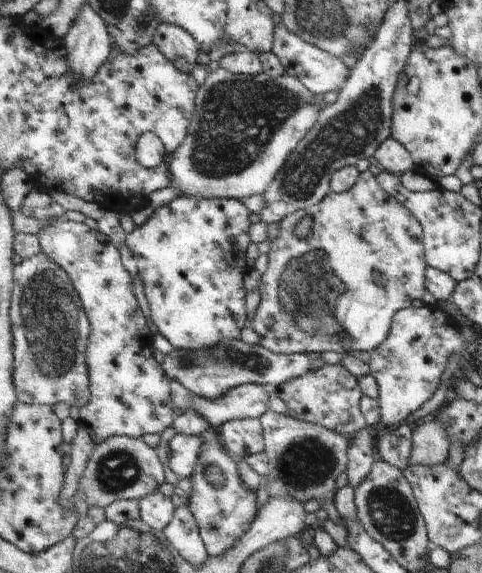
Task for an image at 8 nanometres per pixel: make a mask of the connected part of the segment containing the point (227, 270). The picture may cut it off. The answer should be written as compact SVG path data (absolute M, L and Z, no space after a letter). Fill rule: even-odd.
M177 197L175 201L157 209L143 227L135 227L133 233L127 235L127 247L137 257L137 271L145 285L145 297L149 301L149 319L157 327L159 335L165 335L175 345L175 349L213 349L223 339L239 339L243 327L249 327L249 291L243 289L243 271L247 271L247 265L245 257L235 255L235 251L243 255L253 243L253 223L249 223L249 215L249 207L245 207L239 199Z

